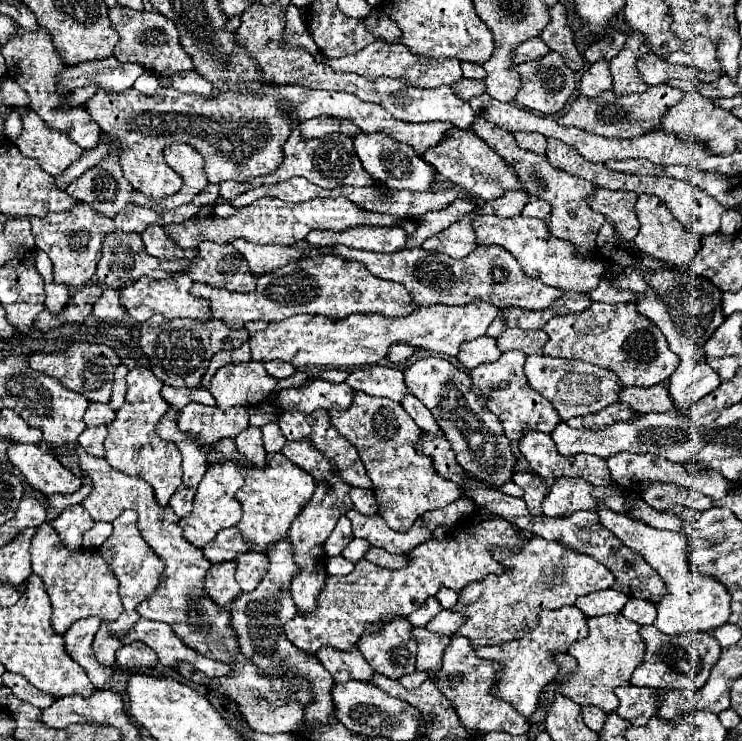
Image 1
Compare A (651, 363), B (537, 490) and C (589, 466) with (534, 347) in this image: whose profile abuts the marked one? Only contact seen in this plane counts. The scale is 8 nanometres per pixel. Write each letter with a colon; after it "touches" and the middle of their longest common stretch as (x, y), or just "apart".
A: touches (546, 341)
B: apart
C: apart

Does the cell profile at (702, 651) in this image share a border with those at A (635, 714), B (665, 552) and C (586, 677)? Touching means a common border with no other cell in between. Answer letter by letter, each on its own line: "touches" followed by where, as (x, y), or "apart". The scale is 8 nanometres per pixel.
A: touches (647, 685)
B: touches (678, 633)
C: touches (643, 656)

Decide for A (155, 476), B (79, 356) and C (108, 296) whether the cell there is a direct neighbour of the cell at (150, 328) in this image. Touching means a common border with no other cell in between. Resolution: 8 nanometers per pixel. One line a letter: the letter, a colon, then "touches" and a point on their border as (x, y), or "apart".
A: touches (156, 376)
B: apart
C: apart

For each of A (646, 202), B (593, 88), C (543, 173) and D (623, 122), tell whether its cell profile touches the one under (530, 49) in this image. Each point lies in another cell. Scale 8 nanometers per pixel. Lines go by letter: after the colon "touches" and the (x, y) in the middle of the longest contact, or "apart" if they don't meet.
A: apart
B: apart
C: apart
D: apart

